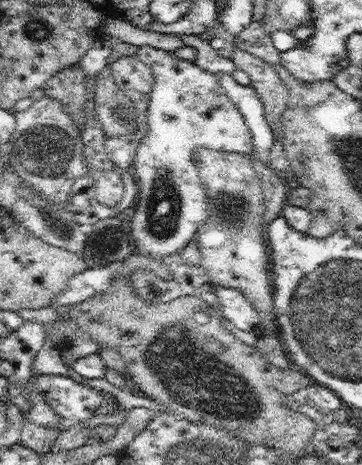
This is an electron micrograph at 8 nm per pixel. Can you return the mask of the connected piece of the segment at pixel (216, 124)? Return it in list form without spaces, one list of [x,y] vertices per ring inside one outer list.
[[[142,45],[137,52],[137,57],[143,63],[145,63],[145,65],[148,65],[151,68],[155,81],[151,90],[150,104],[148,105],[146,116],[146,120],[148,123],[148,132],[147,135],[145,135],[145,137],[140,141],[131,168],[132,175],[136,178],[136,182],[138,185],[138,197],[137,201],[135,202],[137,211],[135,212],[135,215],[133,215],[133,219],[129,220],[127,228],[129,236],[131,237],[136,250],[140,251],[141,253],[148,254],[149,256],[156,259],[173,256],[173,254],[177,254],[177,252],[182,251],[191,241],[191,238],[193,238],[193,236],[198,233],[198,230],[204,226],[205,219],[208,219],[209,217],[206,187],[201,181],[200,175],[198,174],[198,169],[195,167],[193,159],[193,154],[197,151],[197,149],[205,148],[208,151],[222,150],[227,152],[239,152],[245,154],[251,154],[253,149],[252,135],[249,126],[246,124],[243,114],[237,109],[237,106],[227,97],[227,94],[223,91],[223,88],[220,84],[220,74],[207,72],[206,70],[201,69],[199,65],[195,64],[194,61],[192,62],[189,60],[176,58],[171,54],[171,52],[174,51],[161,50],[152,47],[151,45]]]

